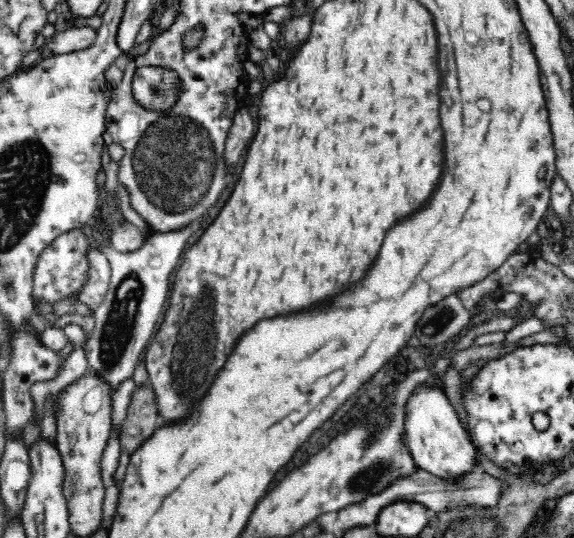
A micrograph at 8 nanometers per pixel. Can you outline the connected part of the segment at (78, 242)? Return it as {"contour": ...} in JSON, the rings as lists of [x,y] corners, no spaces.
{"contour":[[[80,228],[68,230],[56,237],[37,259],[33,269],[34,304],[54,305],[60,299],[77,295],[89,279],[88,251],[93,250]]]}

